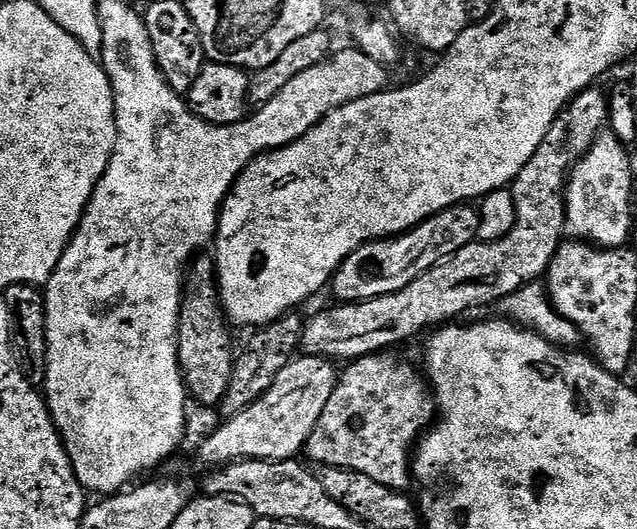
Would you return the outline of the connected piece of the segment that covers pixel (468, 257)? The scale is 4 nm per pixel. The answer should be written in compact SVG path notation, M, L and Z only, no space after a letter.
M597 88L584 90L578 94L554 120L551 128L547 128L547 136L543 136L543 144L523 164L516 178L511 183L513 199L515 200L515 224L507 236L494 242L472 242L467 248L455 252L447 261L439 263L435 268L423 272L419 280L411 280L407 288L399 292L391 292L387 296L372 298L366 302L346 302L333 304L330 310L321 310L307 318L301 332L300 353L315 358L338 360L356 360L366 358L368 354L379 354L390 348L397 348L400 342L413 338L416 334L424 335L434 328L440 328L452 323L460 314L468 310L477 310L480 306L499 304L507 296L519 292L529 282L538 281L548 271L555 252L561 247L566 237L566 185L570 171L584 157L592 144L606 129L609 120L609 99L601 95Z

